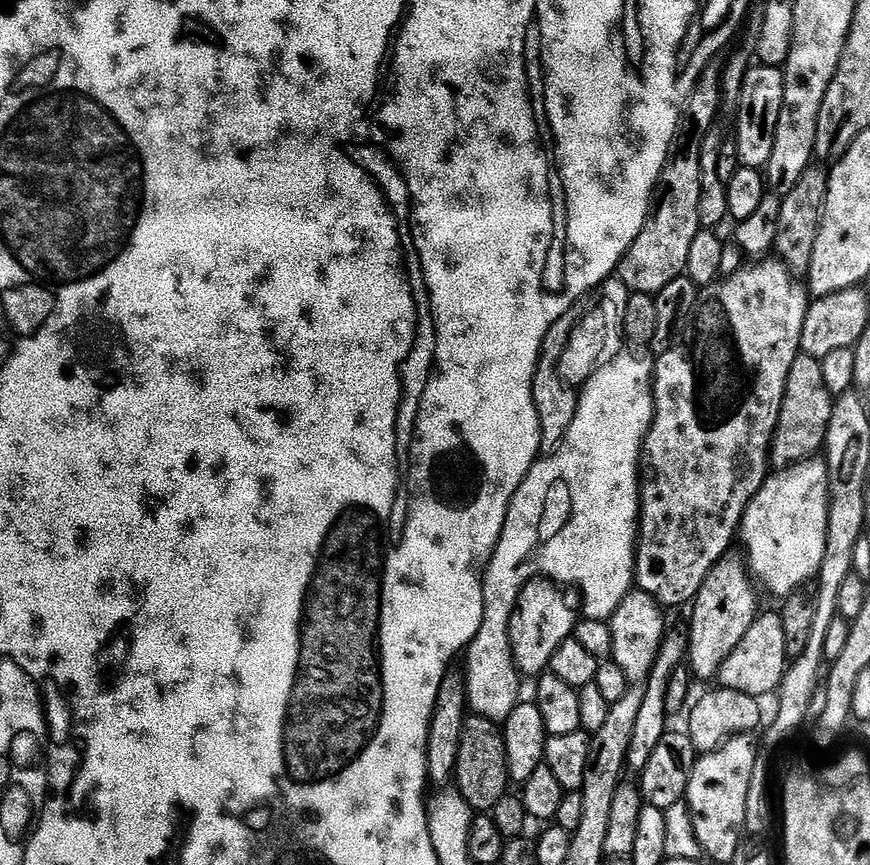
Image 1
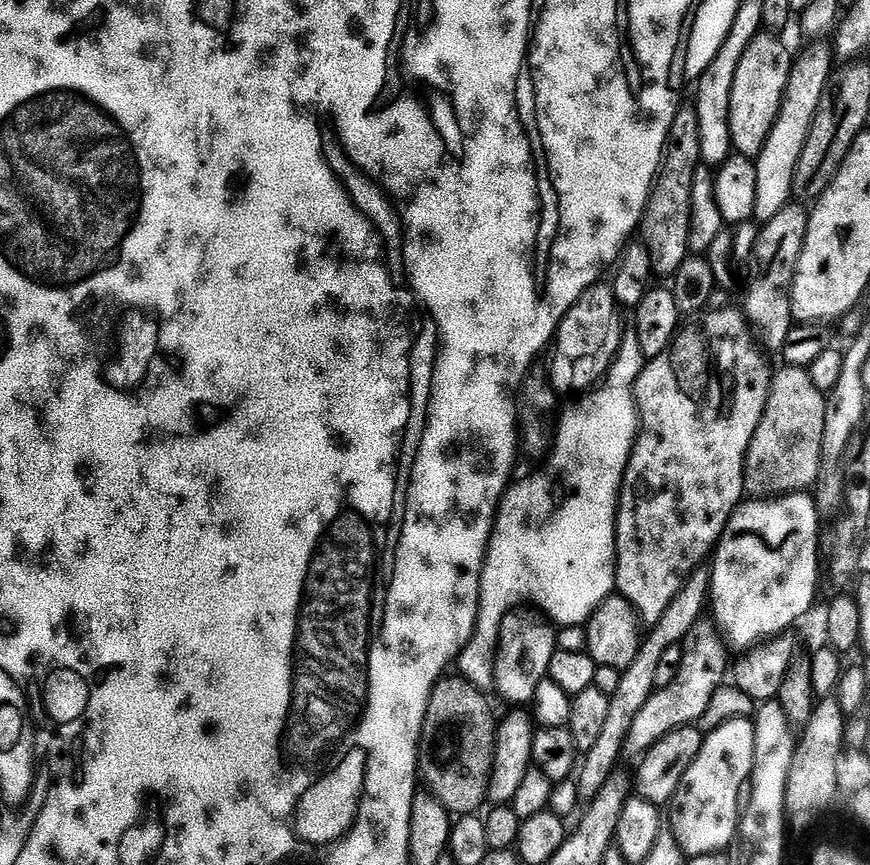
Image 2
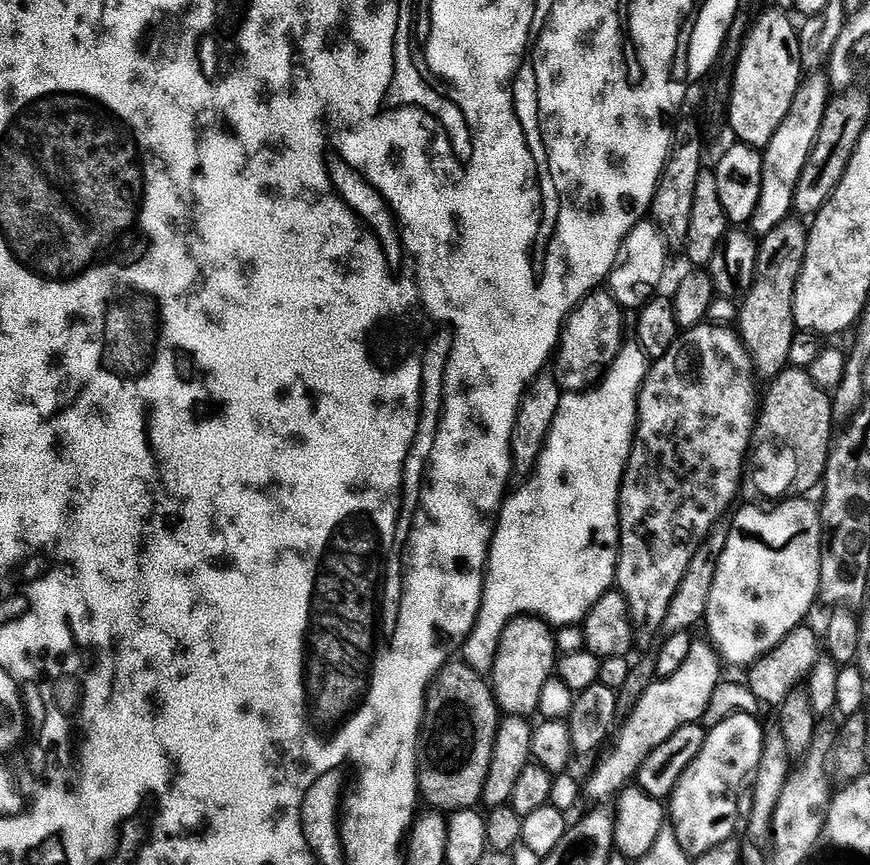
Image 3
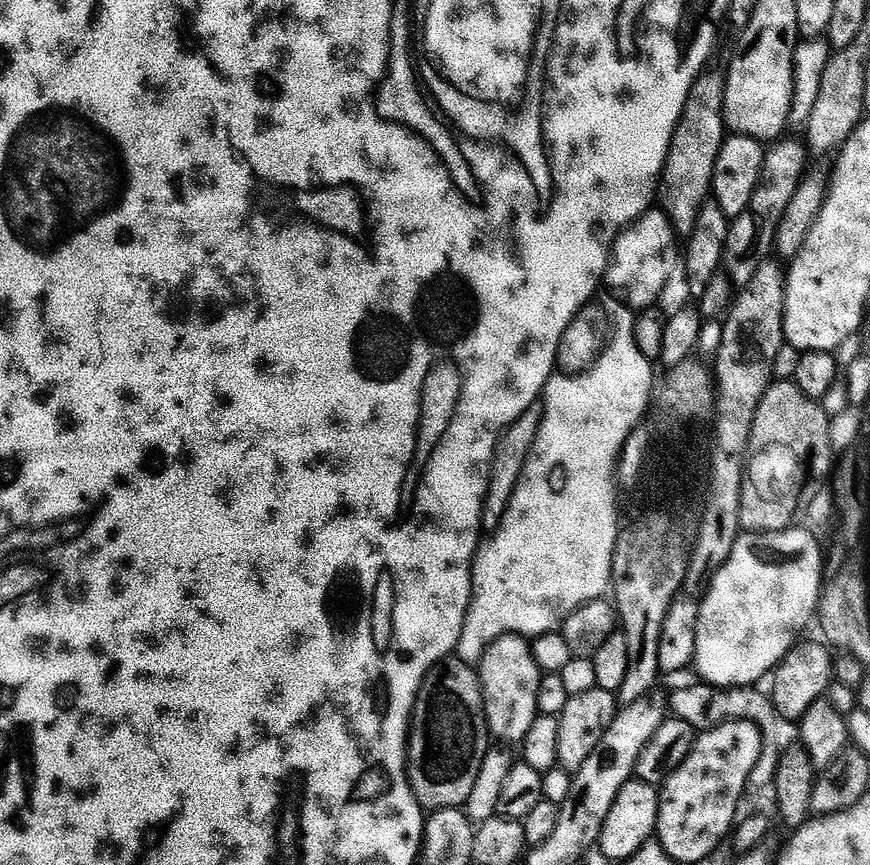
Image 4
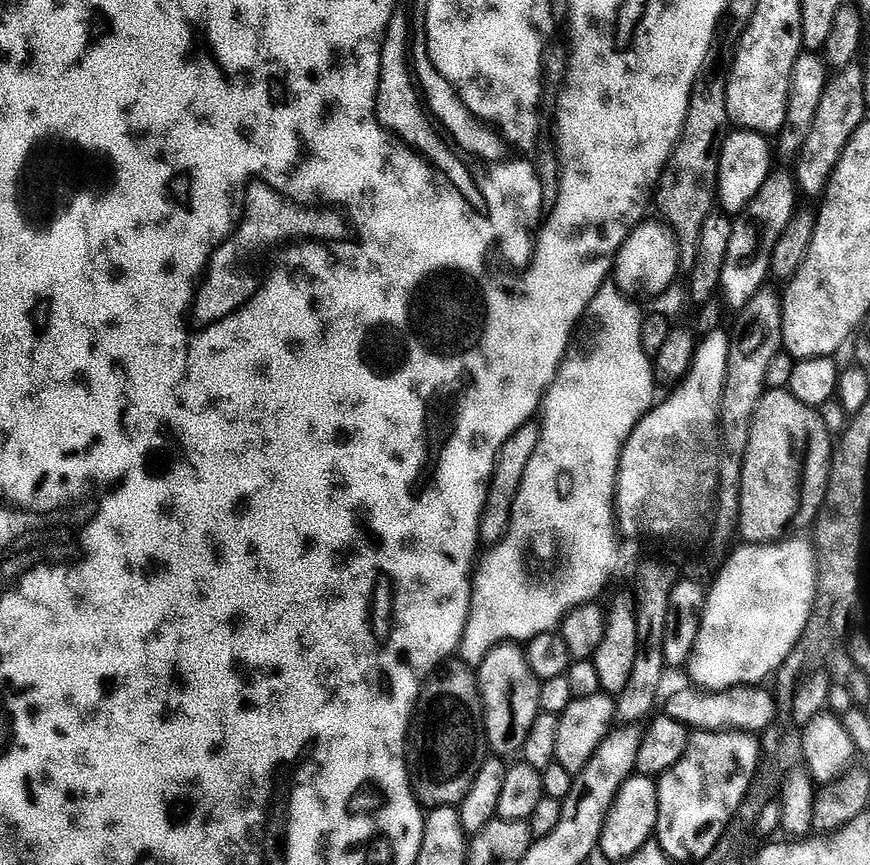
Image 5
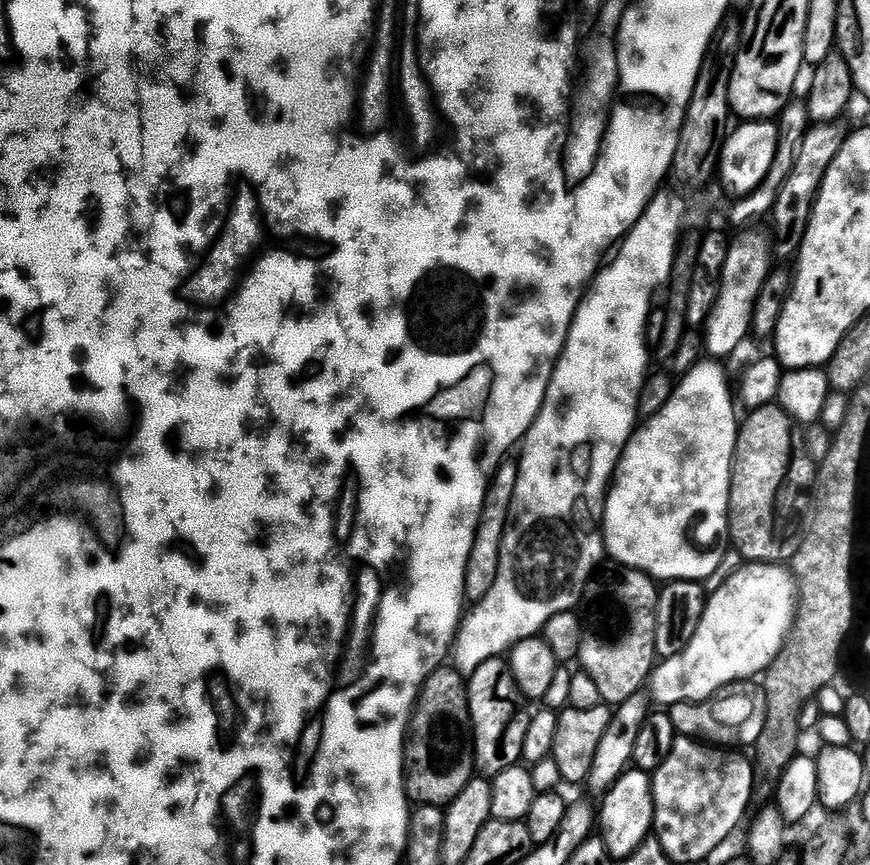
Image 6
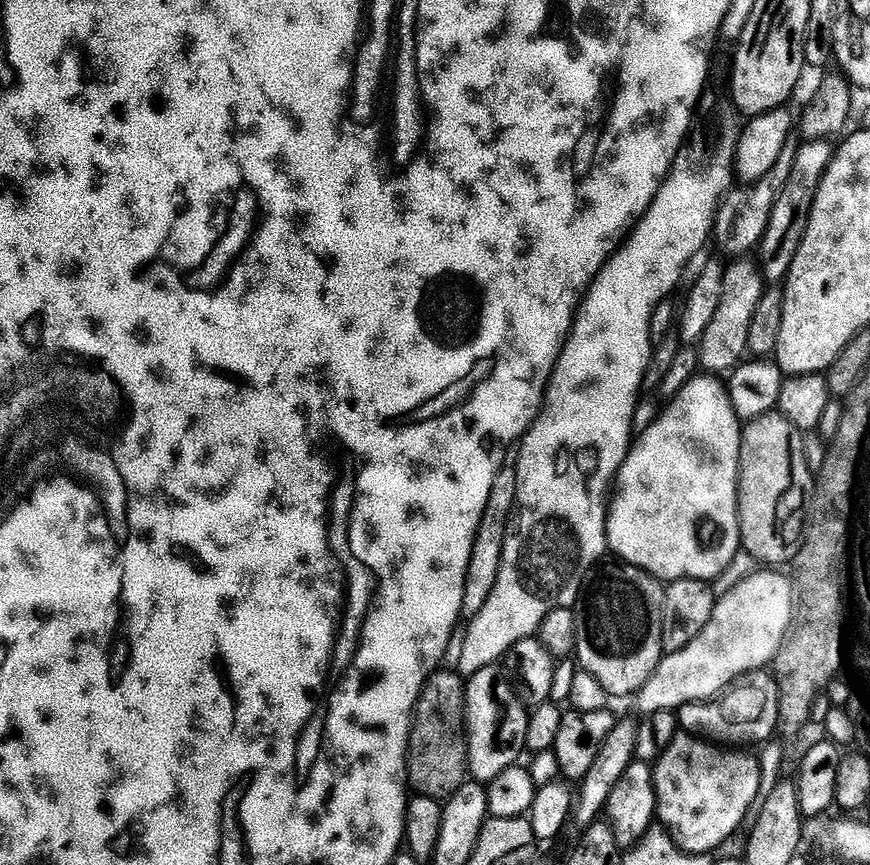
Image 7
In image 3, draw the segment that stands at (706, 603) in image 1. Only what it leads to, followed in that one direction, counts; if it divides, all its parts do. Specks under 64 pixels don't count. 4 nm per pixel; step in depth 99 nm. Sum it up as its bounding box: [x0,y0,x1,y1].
[586,639,722,802]

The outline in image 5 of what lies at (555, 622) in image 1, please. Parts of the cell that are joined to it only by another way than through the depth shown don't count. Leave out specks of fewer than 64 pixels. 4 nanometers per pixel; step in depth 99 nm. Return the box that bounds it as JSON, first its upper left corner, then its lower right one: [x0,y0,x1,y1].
[478,643,540,758]

